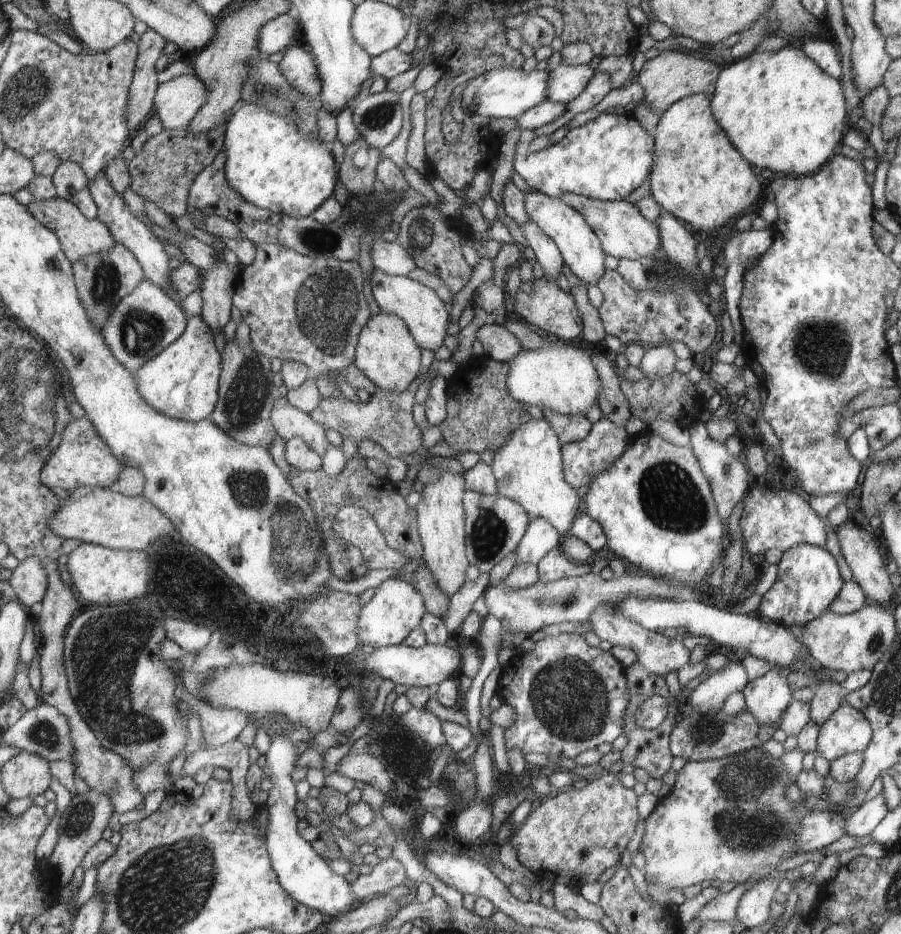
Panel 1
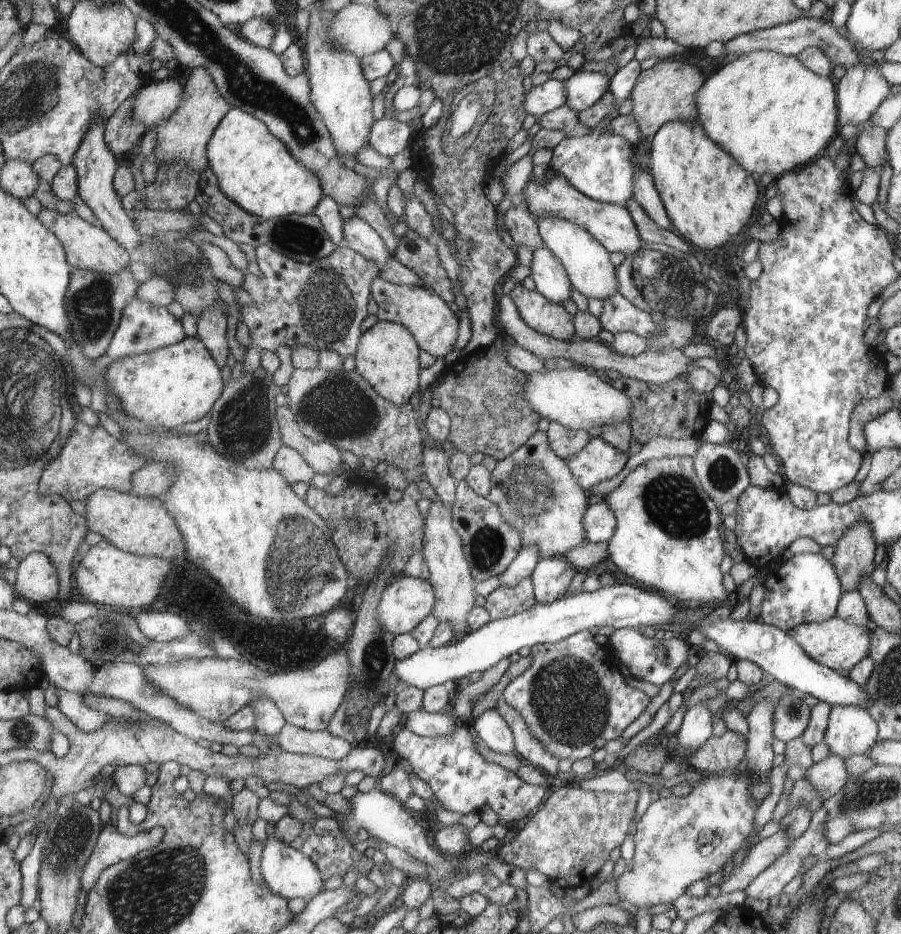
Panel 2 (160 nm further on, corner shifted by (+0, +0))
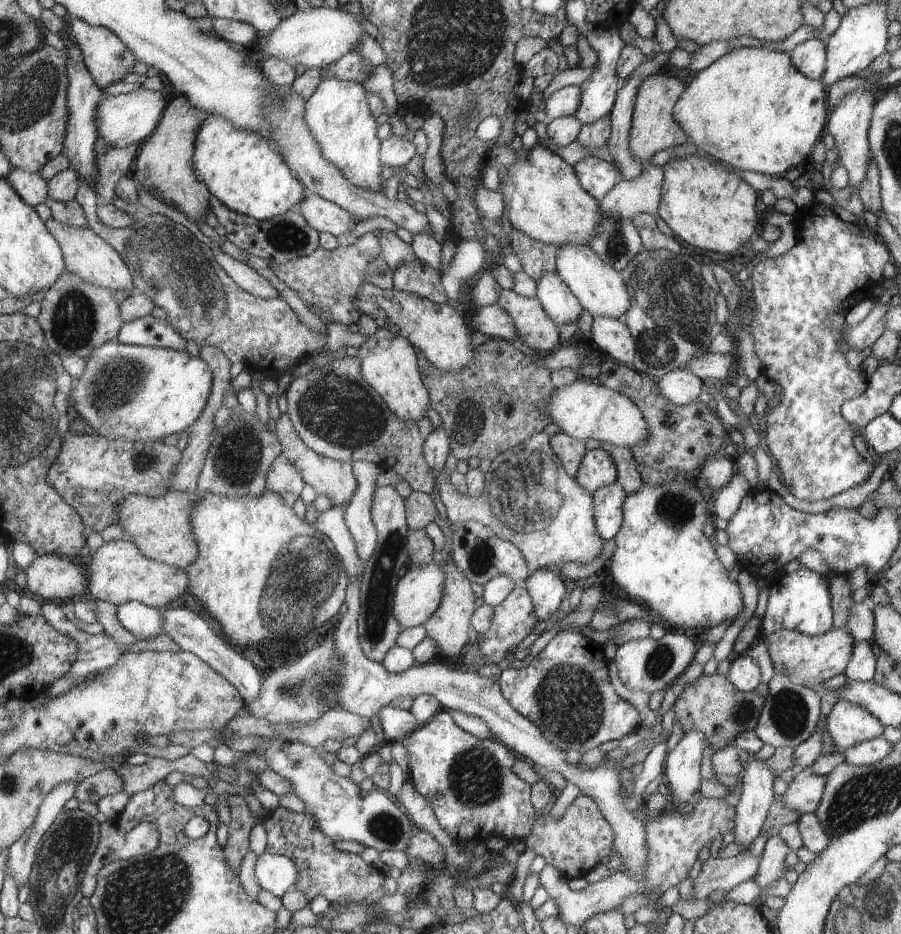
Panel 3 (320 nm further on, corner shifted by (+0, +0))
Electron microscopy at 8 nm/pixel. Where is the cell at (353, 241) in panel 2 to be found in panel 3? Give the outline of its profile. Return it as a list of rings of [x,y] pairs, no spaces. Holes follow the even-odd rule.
[[[306,195],[306,200],[300,202],[300,214],[306,218],[318,233],[329,233],[333,236],[352,231],[358,222],[352,216],[344,211],[340,206],[320,198],[316,195]]]

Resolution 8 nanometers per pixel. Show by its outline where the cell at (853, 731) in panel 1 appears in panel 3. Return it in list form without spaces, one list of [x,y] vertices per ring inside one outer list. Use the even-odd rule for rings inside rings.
[[[838,700],[832,712],[825,716],[825,726],[834,742],[838,751],[844,751],[850,746],[858,746],[862,742],[873,740],[874,738],[883,737],[884,726],[875,718],[866,708],[852,704],[848,700]]]

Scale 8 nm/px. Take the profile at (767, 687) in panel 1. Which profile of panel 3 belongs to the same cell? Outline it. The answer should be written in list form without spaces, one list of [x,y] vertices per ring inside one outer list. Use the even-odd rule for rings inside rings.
[[[757,753],[750,754],[750,761],[743,765],[740,801],[736,804],[738,818],[734,836],[736,844],[743,851],[758,838],[766,822],[768,810],[775,800],[774,782],[777,777],[772,774],[765,761],[757,758]]]

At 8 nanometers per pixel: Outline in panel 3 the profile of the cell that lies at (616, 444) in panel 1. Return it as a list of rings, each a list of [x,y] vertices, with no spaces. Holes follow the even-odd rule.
[[[602,447],[588,450],[576,472],[576,480],[591,493],[613,484],[618,480],[616,460]]]

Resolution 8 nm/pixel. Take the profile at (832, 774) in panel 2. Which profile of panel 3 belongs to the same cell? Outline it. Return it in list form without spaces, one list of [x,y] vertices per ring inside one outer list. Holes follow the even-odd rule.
[[[809,767],[796,771],[794,780],[781,796],[790,810],[794,808],[800,815],[804,815],[816,811],[824,796],[824,790],[826,790],[826,775],[818,775],[812,767]]]

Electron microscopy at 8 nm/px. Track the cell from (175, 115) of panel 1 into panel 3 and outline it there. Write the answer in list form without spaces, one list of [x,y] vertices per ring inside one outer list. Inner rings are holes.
[[[139,89],[128,94],[110,96],[104,94],[102,104],[98,109],[99,143],[110,144],[114,148],[124,148],[130,144],[139,144],[144,138],[148,139],[157,128],[162,110],[167,106],[162,92]]]

